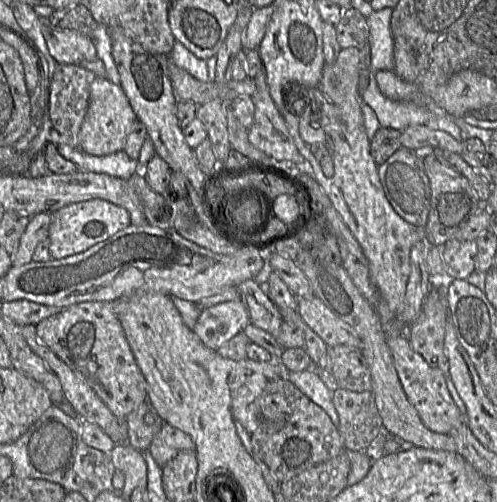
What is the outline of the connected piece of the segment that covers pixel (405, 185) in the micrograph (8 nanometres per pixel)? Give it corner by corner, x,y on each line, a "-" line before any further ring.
400,147
377,170
385,196
396,213
406,222
425,228
430,210
431,190
422,159
412,150

